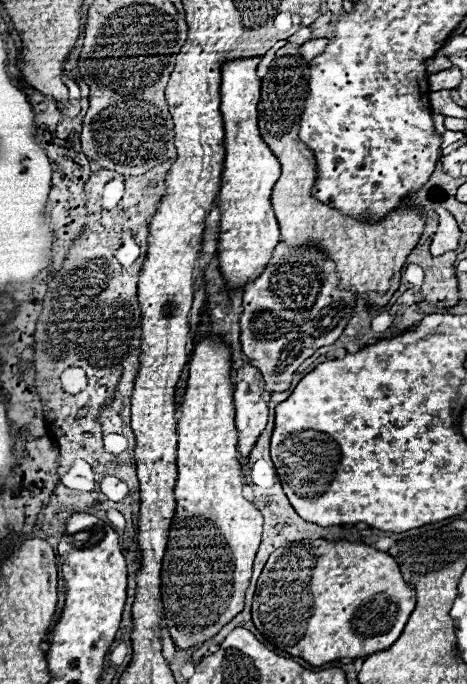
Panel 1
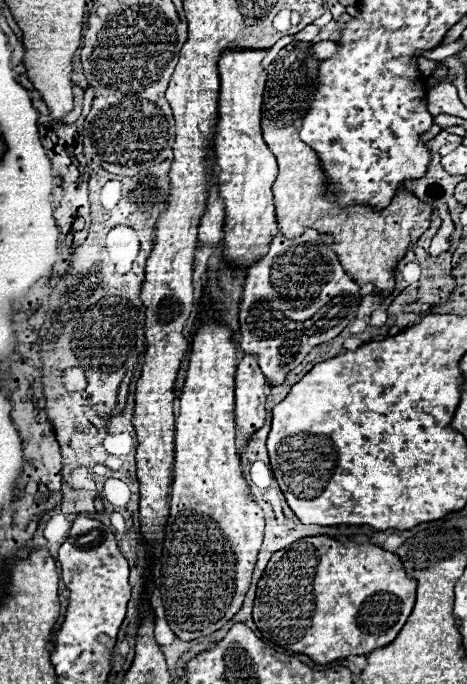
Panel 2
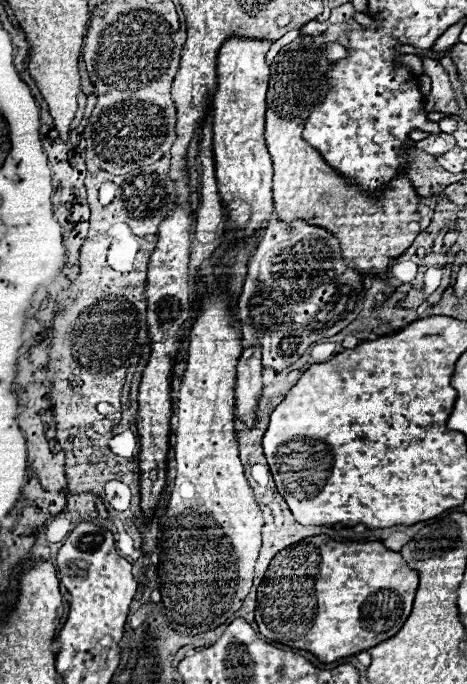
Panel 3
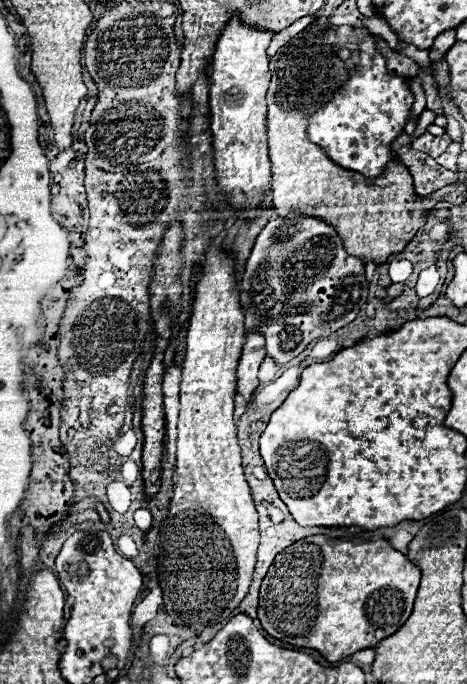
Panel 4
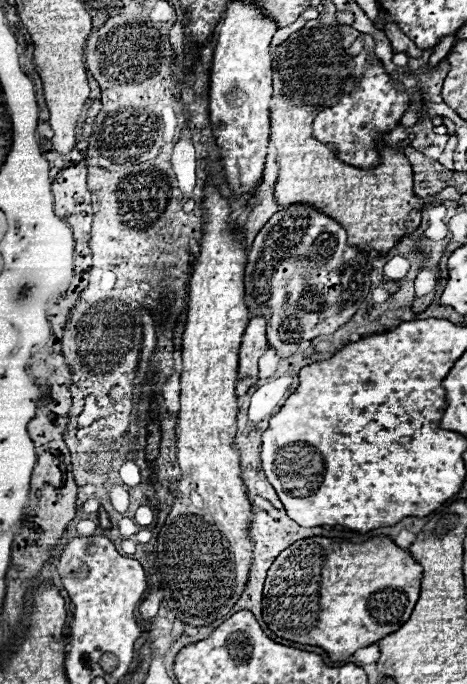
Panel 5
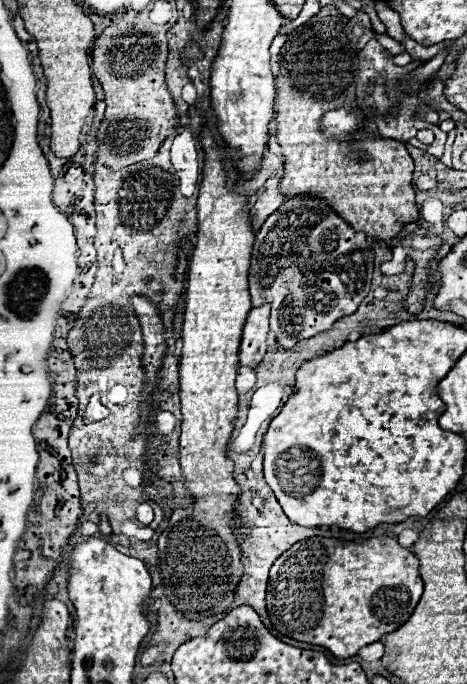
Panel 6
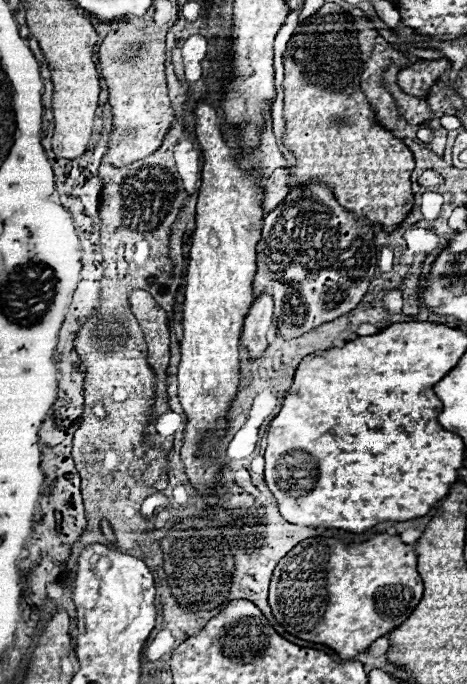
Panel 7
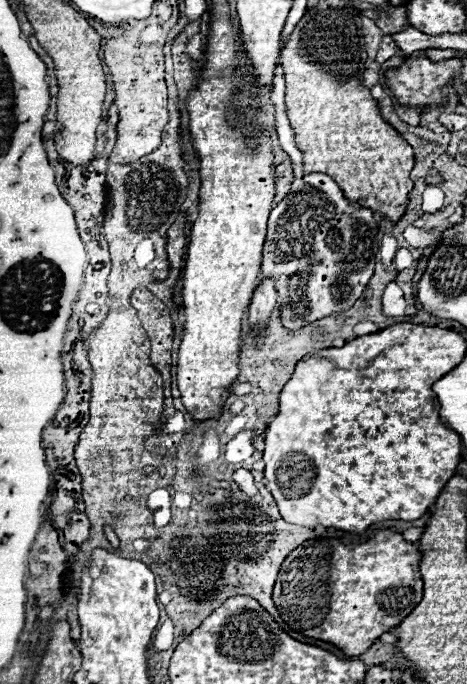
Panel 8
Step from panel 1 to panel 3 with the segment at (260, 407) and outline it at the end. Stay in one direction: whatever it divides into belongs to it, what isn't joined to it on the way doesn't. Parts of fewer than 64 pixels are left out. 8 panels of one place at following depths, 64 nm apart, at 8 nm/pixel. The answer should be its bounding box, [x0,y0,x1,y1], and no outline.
[236,344,262,428]

